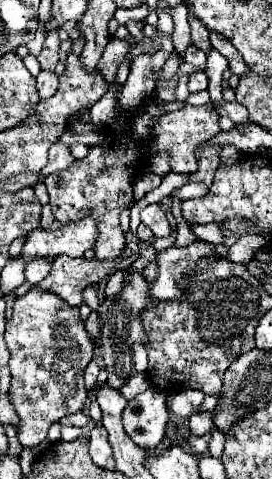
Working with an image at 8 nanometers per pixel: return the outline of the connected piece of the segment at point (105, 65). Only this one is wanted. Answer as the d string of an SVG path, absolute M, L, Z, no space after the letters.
M113 37L113 39L109 41L109 45L105 47L103 57L101 57L99 63L97 63L97 69L99 69L99 73L103 73L103 79L105 79L107 83L113 83L113 81L115 81L117 67L119 67L119 63L123 61L123 57L127 55L129 49L131 49L131 45L125 43L125 41L121 41L121 39L117 39L117 37Z

